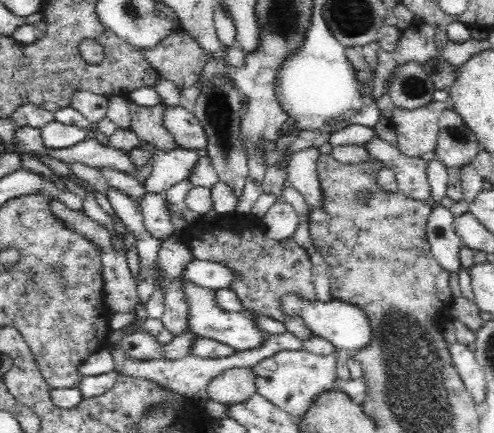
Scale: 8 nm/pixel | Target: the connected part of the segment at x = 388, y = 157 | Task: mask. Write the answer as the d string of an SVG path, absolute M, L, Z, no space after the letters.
M376 136L365 144L369 155L386 165L395 173L403 197L413 200L428 201L430 186L426 177L426 164L419 157L407 157L399 153L393 145L378 140Z

